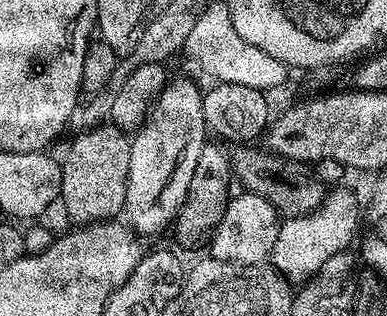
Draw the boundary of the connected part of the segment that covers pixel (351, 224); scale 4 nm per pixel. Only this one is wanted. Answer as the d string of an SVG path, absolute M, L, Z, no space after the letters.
M333 187L310 214L290 216L281 223L278 242L274 242L270 258L277 271L293 285L300 286L311 280L328 258L345 251L347 244L357 239L362 228L362 200L360 204L359 198L344 187Z

